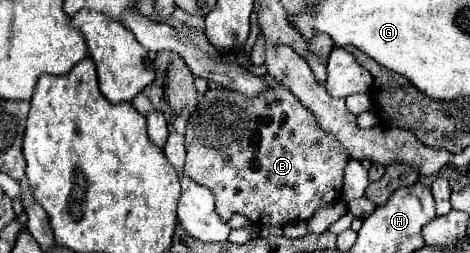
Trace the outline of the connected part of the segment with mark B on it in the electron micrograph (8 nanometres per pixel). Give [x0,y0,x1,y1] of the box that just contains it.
[184,85,348,225]

